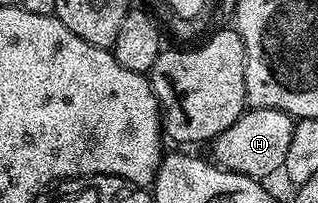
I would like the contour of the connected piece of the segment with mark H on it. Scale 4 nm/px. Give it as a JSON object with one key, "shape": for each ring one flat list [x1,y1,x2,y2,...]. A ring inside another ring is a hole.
{"shape":[[254,107,246,109,231,125,212,140,212,158,227,171,234,171,240,175,249,175,258,181,268,180,268,175,280,172,285,166,287,148,291,145,293,136,294,116,288,111,279,109,263,109]]}

